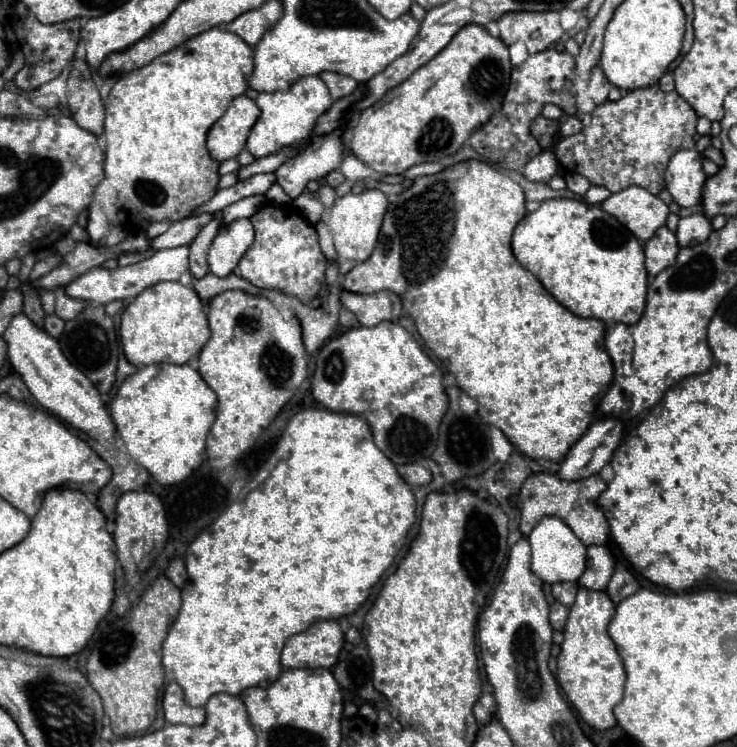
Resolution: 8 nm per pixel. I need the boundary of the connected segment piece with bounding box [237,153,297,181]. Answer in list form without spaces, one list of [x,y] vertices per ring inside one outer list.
[[[273,153],[273,157],[263,157],[263,159],[253,161],[247,167],[241,167],[237,171],[237,175],[243,181],[243,179],[247,179],[251,175],[257,175],[257,173],[275,173],[281,167],[281,163],[285,163],[293,155],[297,155],[297,153]]]

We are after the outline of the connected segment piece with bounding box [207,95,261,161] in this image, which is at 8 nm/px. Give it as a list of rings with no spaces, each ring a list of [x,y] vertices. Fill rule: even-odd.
[[[235,97],[225,115],[211,127],[207,135],[207,149],[213,159],[225,161],[237,157],[245,147],[247,135],[259,119],[259,107],[253,99]]]

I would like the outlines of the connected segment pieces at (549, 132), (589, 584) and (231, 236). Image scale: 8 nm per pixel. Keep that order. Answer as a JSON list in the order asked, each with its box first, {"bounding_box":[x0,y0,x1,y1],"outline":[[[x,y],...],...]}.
[{"bounding_box":[531,115,559,147],"outline":[[[539,115],[531,125],[531,135],[539,141],[541,147],[553,147],[553,135],[559,131],[559,123]]]},{"bounding_box":[579,545,615,591],"outline":[[[605,545],[587,547],[587,569],[579,579],[581,587],[603,591],[615,571],[615,557]]]},{"bounding_box":[209,219,253,277],"outline":[[[249,219],[233,221],[219,229],[209,247],[209,271],[217,277],[227,277],[239,265],[243,253],[253,243],[253,225]]]}]

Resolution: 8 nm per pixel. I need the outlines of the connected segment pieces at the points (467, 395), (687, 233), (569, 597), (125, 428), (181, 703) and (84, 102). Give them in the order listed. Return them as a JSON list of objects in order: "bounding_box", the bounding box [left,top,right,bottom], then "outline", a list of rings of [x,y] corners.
[{"bounding_box":[343,159,613,461],"outline":[[[469,159],[463,163],[457,163],[453,167],[447,167],[445,171],[429,177],[417,177],[413,185],[403,191],[401,195],[391,195],[389,197],[389,209],[383,219],[383,227],[379,233],[379,241],[375,245],[373,255],[361,263],[355,265],[347,275],[343,289],[351,293],[377,293],[377,291],[393,291],[401,297],[402,315],[399,319],[400,325],[407,328],[413,325],[415,335],[421,347],[427,345],[435,353],[435,357],[445,365],[443,386],[447,393],[447,387],[457,387],[459,389],[459,411],[467,417],[479,414],[487,425],[493,425],[505,433],[505,437],[513,443],[515,449],[519,449],[525,457],[531,459],[547,459],[547,461],[563,461],[565,455],[569,453],[571,445],[575,445],[581,435],[589,429],[589,425],[597,419],[599,411],[599,395],[603,395],[613,381],[613,361],[609,353],[605,351],[605,323],[599,319],[583,319],[573,315],[569,309],[565,309],[555,297],[541,285],[541,281],[523,269],[517,259],[511,253],[511,235],[515,225],[525,217],[525,193],[523,189],[511,181],[507,175],[499,173],[497,169],[489,167],[483,161]]]},{"bounding_box":[677,211,713,247],"outline":[[[695,211],[689,217],[681,217],[679,227],[677,227],[679,247],[701,243],[701,241],[705,241],[709,237],[711,231],[713,231],[711,219],[707,219],[703,211]]]},{"bounding_box":[553,583,579,607],"outline":[[[555,583],[555,585],[553,585],[553,597],[555,597],[559,603],[563,603],[565,607],[571,607],[573,601],[575,601],[577,589],[579,589],[577,583]]]},{"bounding_box":[109,363,217,485],"outline":[[[157,363],[139,367],[131,377],[127,377],[125,383],[119,387],[117,395],[113,397],[109,411],[131,459],[145,467],[159,485],[177,485],[203,463],[207,435],[215,421],[217,395],[207,387],[199,371],[191,369],[189,365]]]},{"bounding_box":[163,683,205,725],"outline":[[[169,683],[165,687],[163,713],[165,713],[167,723],[183,723],[183,725],[205,723],[205,709],[187,705],[183,699],[183,689],[177,683]]]},{"bounding_box":[67,59,105,135],"outline":[[[75,59],[69,73],[67,103],[73,119],[79,127],[101,135],[105,121],[105,107],[99,97],[99,89],[91,77],[91,69],[83,59]]]}]

